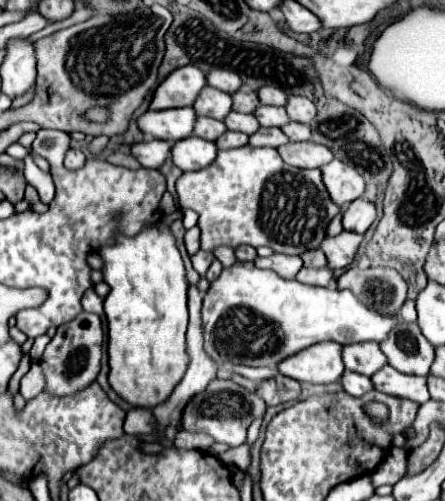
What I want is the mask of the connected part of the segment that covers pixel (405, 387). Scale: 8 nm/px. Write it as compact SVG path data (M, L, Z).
M385 366L383 370L379 370L379 374L373 374L371 380L375 382L375 390L379 390L383 394L407 398L417 404L423 404L429 400L425 376L409 376L409 374L397 372L391 366Z

